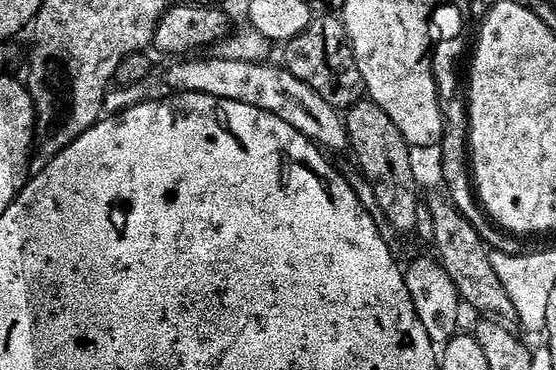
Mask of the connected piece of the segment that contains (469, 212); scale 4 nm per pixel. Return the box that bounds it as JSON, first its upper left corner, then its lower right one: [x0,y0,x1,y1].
[437,101,525,255]

